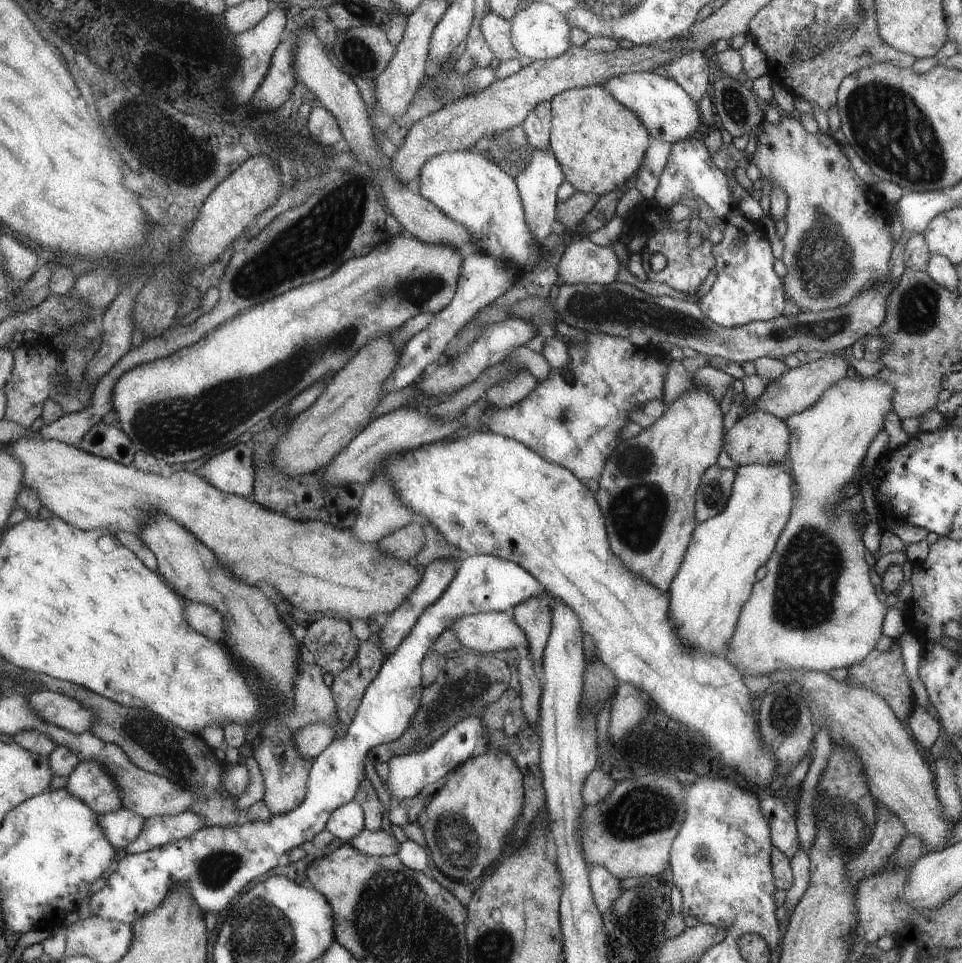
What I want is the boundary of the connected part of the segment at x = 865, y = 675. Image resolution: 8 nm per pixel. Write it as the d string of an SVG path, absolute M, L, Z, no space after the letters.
M893 639L893 646L889 648L889 651L878 652L876 649L872 649L861 662L855 662L853 666L847 668L844 682L847 686L851 684L851 686L859 686L859 688L865 688L879 694L885 703L889 704L891 711L898 718L903 718L903 721L909 716L911 708L915 705L910 680L903 670L902 650L899 650L898 639Z

